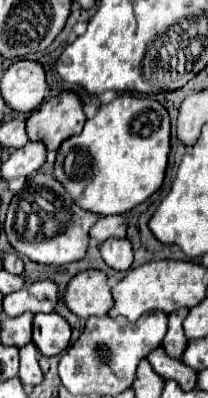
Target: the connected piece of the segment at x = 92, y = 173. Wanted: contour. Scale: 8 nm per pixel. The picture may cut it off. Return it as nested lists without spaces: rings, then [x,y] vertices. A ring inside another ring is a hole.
[[[120,94],[116,100],[102,104],[96,116],[86,120],[84,130],[80,134],[70,136],[70,140],[62,142],[54,164],[54,176],[64,184],[64,188],[80,208],[104,216],[124,214],[126,210],[132,210],[134,206],[142,204],[162,186],[168,166],[168,154],[170,154],[168,110],[154,98]]]

